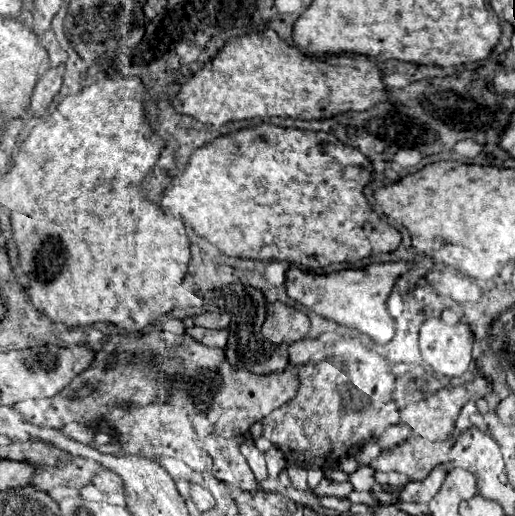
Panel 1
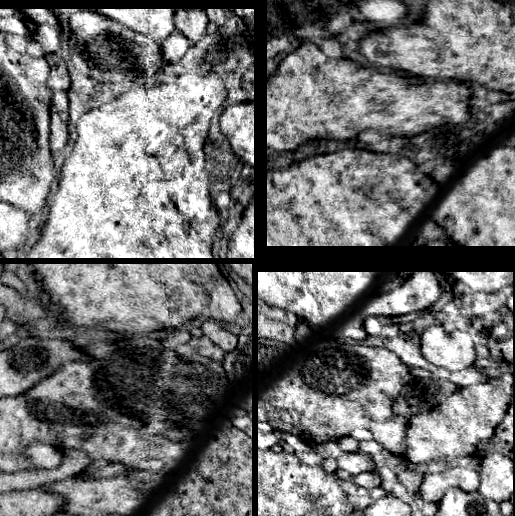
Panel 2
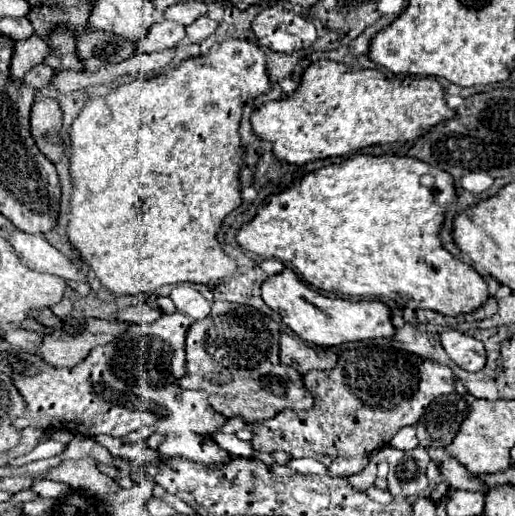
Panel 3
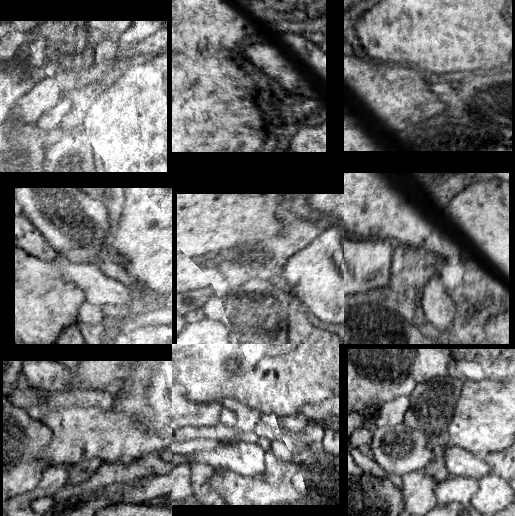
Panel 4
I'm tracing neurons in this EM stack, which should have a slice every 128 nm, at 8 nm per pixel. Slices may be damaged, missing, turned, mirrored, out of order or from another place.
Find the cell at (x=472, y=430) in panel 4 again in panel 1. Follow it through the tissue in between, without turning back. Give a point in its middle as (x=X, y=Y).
(x=433, y=419)

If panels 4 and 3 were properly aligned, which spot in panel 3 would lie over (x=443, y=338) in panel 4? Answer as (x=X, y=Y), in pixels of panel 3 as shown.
(x=463, y=367)

